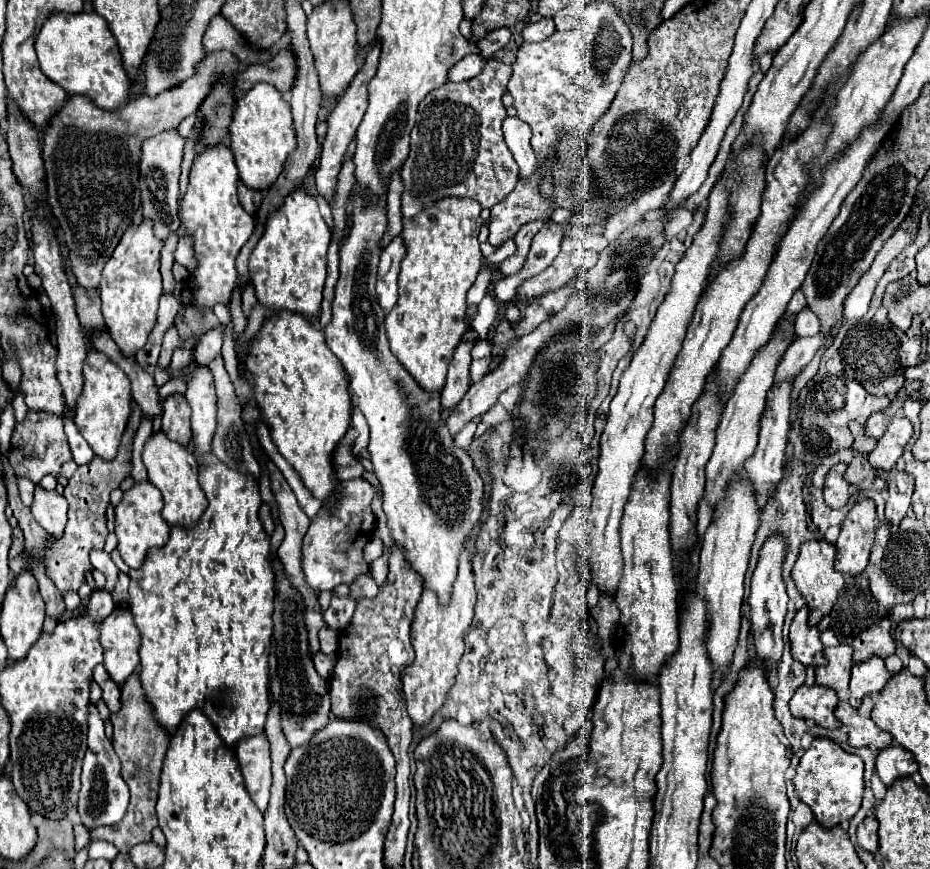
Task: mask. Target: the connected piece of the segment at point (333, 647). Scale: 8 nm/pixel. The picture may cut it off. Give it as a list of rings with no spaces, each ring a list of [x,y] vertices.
[[[324,626],[318,633],[320,650],[324,654],[332,654],[337,651],[339,646],[339,634],[332,629]]]

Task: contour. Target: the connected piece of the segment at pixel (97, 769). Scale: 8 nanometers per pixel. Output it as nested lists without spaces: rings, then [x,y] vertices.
[[[89,702],[89,712],[87,712],[87,722],[89,722],[89,738],[87,738],[87,754],[83,758],[83,772],[81,772],[81,792],[79,792],[79,814],[81,822],[87,828],[93,826],[105,826],[105,824],[115,824],[121,822],[127,804],[129,804],[129,788],[121,778],[121,762],[119,756],[115,754],[111,740],[105,736],[105,724],[95,708],[95,704]]]

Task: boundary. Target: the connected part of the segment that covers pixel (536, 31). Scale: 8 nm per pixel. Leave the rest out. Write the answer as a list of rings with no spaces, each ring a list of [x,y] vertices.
[[[541,18],[535,24],[527,24],[521,34],[523,34],[523,40],[527,42],[541,42],[549,38],[553,32],[555,32],[555,22],[551,18]]]

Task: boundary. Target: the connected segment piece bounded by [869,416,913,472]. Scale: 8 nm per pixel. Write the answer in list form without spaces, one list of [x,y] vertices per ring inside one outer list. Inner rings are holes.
[[[895,416],[885,430],[885,434],[879,438],[877,448],[869,454],[869,464],[873,468],[883,468],[889,472],[897,460],[903,456],[903,448],[913,436],[913,424],[905,416]]]

